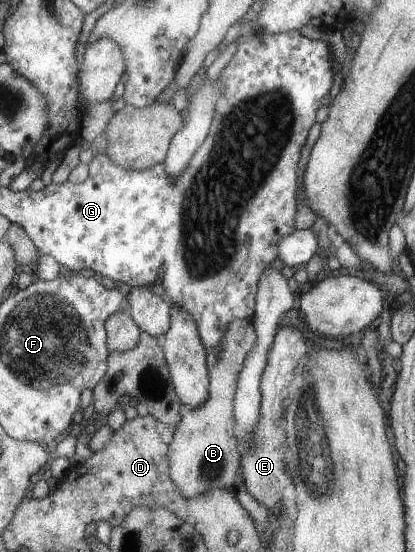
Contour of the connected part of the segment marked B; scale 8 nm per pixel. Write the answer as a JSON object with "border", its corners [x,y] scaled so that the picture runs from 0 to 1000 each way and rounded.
{"border":[[[561,578],[545,591],[533,623],[496,632],[496,663],[504,667],[504,717],[487,734],[431,737],[434,759],[402,813],[410,870],[446,900],[496,893],[508,886],[557,884],[581,842],[576,797],[564,788],[564,714],[571,710],[573,678],[595,639],[612,630],[619,607],[610,583]]]}

